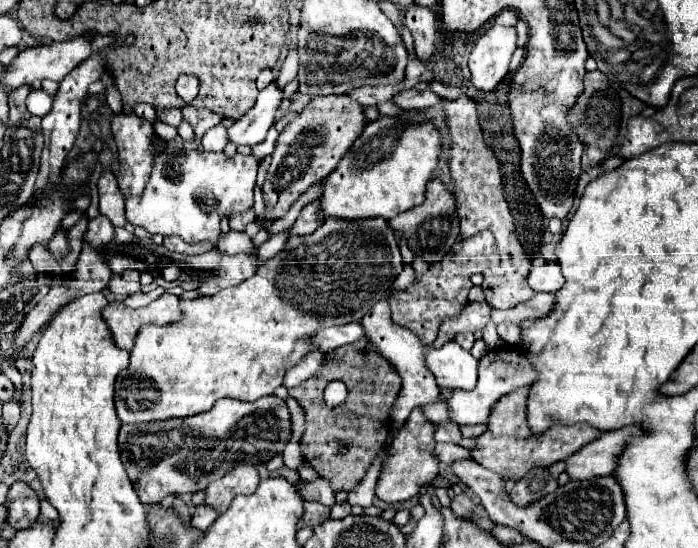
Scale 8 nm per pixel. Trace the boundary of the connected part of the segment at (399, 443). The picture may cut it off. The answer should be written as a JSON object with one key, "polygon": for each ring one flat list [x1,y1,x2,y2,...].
{"polygon":[[416,408,412,410,408,422,400,428,390,446,390,458,384,462,384,468,380,470,378,476,376,498,388,504,406,502,414,498,422,486,432,485,438,476,438,460,432,454,432,450,434,450,434,424,426,422,422,412]]}

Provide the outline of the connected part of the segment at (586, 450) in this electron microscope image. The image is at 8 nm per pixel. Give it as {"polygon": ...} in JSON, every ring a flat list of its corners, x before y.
{"polygon":[[636,426,600,434,596,440,582,446,566,460,566,474,570,476,570,480,590,480,596,476,608,476,616,466,618,454,632,436,640,436,640,430]]}

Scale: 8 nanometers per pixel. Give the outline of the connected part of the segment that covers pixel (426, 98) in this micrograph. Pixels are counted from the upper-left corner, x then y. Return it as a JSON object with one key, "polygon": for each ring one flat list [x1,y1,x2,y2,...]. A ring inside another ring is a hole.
{"polygon":[[406,88,406,90,398,92,398,94,394,94,394,96,392,96,392,102,394,102,398,108,410,112,410,110,424,110,424,108,430,108,430,106,438,104,438,102,440,102,440,96,436,96,436,94,430,92,430,90,420,92,420,90,416,90,416,88]]}

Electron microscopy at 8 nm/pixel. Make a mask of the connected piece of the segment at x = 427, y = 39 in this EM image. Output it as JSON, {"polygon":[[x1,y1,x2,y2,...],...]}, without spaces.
{"polygon":[[410,6,406,10,404,26,414,36,414,54,422,62,428,62,428,58,434,52,434,42,438,34,438,18,430,8,416,8]]}

